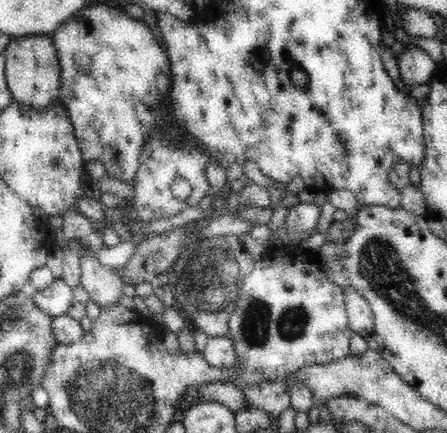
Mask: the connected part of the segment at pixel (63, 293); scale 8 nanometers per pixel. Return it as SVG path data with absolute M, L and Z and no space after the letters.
M55 279L46 289L37 290L33 299L42 312L56 318L67 314L72 307L72 289L62 279Z

